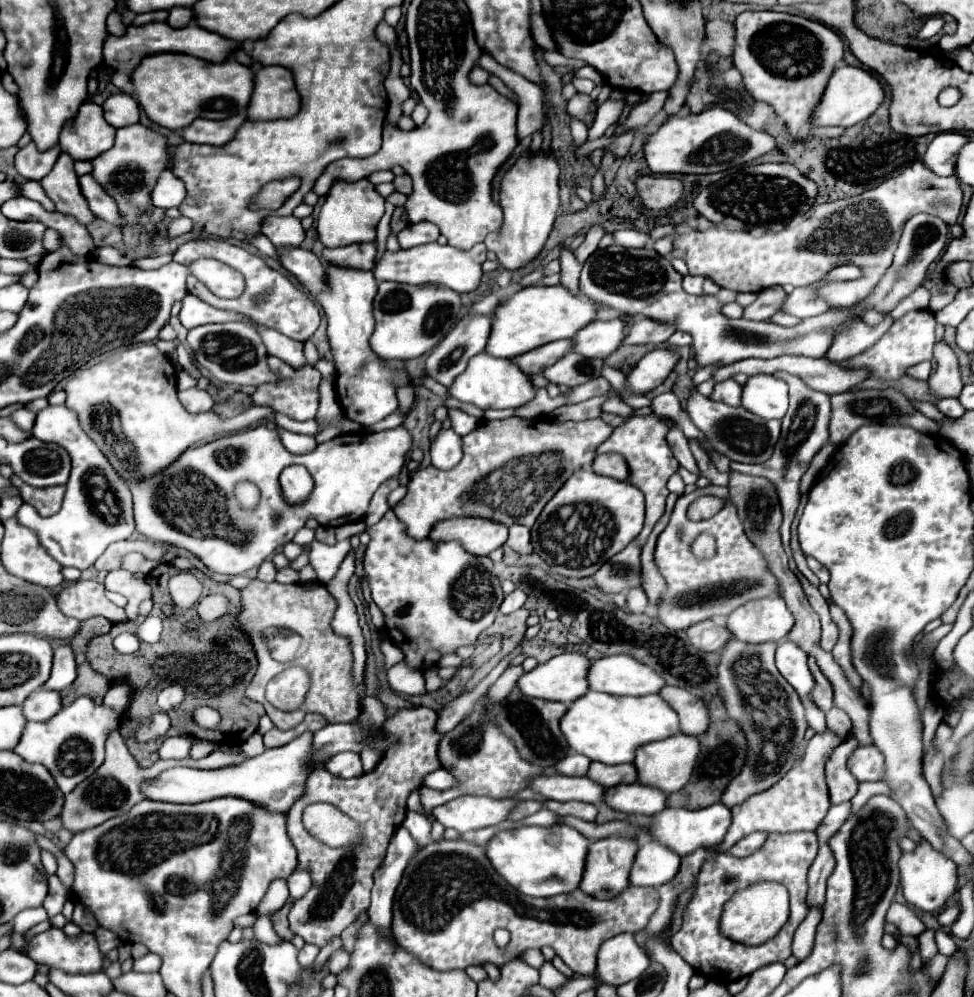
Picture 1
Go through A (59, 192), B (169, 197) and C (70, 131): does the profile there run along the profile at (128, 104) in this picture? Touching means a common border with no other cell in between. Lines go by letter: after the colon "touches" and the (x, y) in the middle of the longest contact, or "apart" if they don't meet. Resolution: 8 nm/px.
A: apart
B: apart
C: touches (105, 119)

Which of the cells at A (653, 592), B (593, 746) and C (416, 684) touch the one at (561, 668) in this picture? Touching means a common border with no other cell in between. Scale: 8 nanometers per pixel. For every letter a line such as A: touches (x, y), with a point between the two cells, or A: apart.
A: apart
B: touches (579, 697)
C: apart

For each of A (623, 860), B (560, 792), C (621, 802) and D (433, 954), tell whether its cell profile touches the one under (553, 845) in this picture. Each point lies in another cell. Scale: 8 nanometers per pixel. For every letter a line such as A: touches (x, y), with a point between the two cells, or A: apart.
A: touches (585, 864)
B: apart
C: apart
D: touches (517, 888)

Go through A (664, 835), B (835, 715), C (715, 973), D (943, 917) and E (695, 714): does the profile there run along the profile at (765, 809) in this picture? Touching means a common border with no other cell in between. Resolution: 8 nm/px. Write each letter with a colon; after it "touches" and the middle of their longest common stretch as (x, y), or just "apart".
A: touches (727, 832)
B: touches (837, 732)
C: touches (791, 832)
D: apart
E: apart

